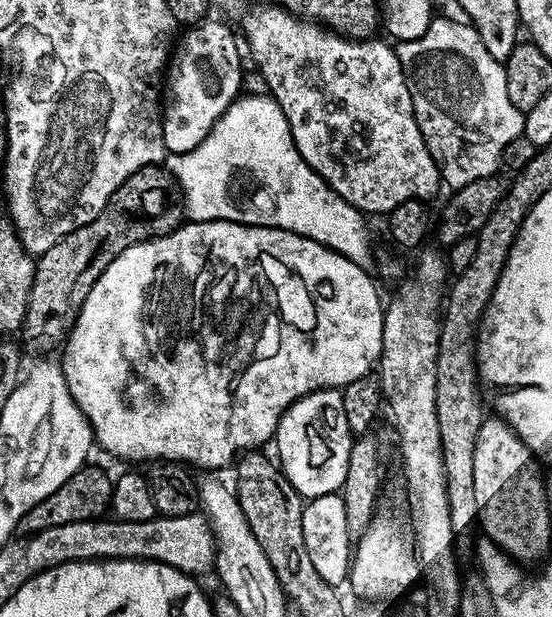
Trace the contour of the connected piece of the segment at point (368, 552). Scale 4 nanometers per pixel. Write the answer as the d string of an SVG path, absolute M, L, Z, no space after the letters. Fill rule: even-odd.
M379 511L374 521L368 526L368 530L356 542L356 549L350 564L348 588L351 588L362 600L398 600L414 583L417 585L419 580L420 569L416 555L416 543L411 529L407 525L406 528L402 525L400 517L393 516L390 512Z

